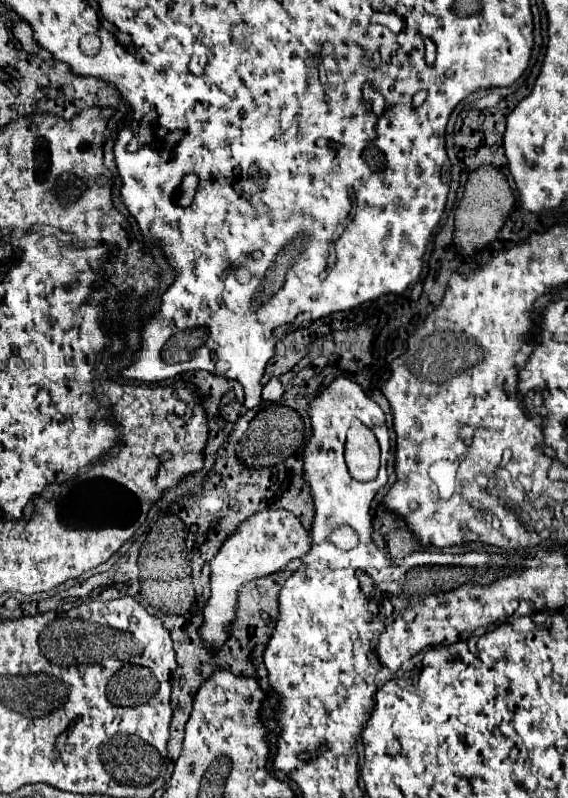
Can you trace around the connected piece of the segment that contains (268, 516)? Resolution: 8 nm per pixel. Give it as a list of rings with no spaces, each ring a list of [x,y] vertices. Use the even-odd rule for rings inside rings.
[[[264,509],[246,519],[238,531],[224,541],[222,549],[210,563],[212,597],[204,607],[204,625],[199,631],[201,639],[214,649],[221,647],[228,640],[230,623],[234,620],[238,587],[252,579],[282,571],[292,559],[304,557],[310,551],[310,543],[310,533],[302,527],[294,513],[286,509]]]

